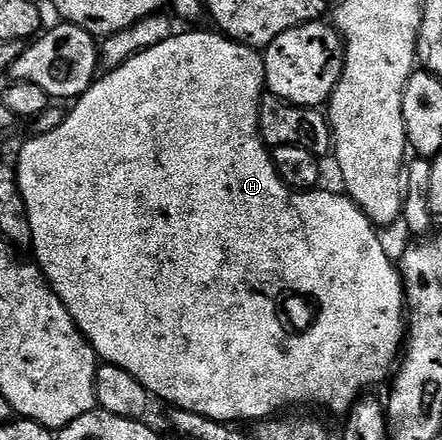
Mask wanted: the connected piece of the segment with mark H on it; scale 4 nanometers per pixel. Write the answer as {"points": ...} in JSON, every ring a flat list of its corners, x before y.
{"points":[[196,30,193,34,177,32,170,40,149,50,143,50,141,54,135,54,130,60,126,60,126,64,122,64,116,70,108,70,105,78,104,75,97,77,96,81,92,83,92,87,80,98,75,99,73,106,76,107,71,107,67,111,64,124,58,125,58,128,52,132,36,134,32,136,32,139,29,137,25,141,19,155,18,177,20,191,28,205,28,214,32,217,31,245,36,246,35,261,40,267,40,273,47,278,51,293,60,298,62,304,66,304,74,324,83,332,86,341,96,351,97,359,101,363,117,366,130,372,130,376,134,376,134,380,138,380,138,384,146,387,153,399,161,398,162,401,169,402,167,404,169,407,201,414,203,418,213,418,216,422,225,424,244,424,240,422,248,422,251,418,264,420,269,416,279,415,276,414,279,410,284,410,287,406,296,406,299,402,317,402,320,406,329,406,336,414,347,415,352,407,361,401,363,394,360,393,367,386,372,386,375,382,386,381,387,383,389,381,406,342,406,299,397,263,384,251,384,242,376,235,377,227,351,198,343,193,340,193,341,195,331,194,330,191,324,190,325,188,293,192,280,179,280,173,272,163,272,150,260,136,260,99,266,93,264,59,253,47,234,42,223,33,215,33,207,34,204,30]]}

